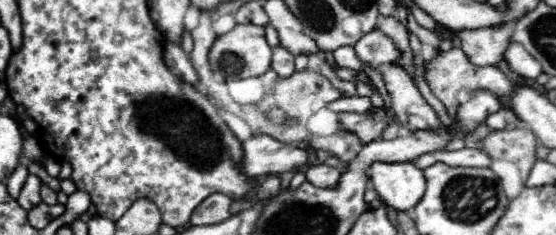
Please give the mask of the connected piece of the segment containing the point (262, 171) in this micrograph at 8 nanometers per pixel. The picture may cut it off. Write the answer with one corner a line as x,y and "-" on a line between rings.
252,136
244,140
242,152
244,154
238,166
248,178
298,170
308,160
304,150
282,144
270,136

